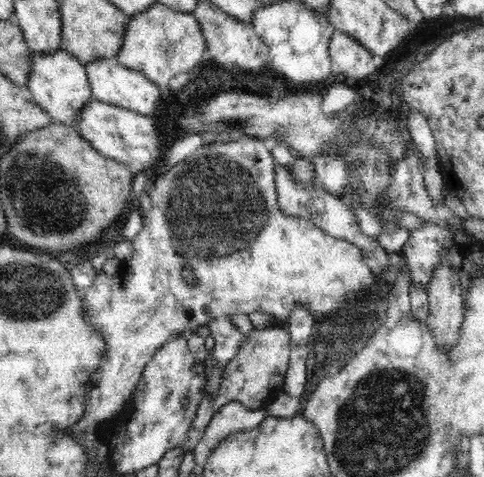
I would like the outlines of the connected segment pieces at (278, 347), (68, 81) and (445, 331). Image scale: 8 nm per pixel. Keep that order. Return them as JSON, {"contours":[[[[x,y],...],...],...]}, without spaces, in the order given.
{"contours":[[[[278,327],[254,328],[252,332],[245,335],[240,351],[230,364],[223,368],[218,394],[215,397],[204,394],[200,401],[196,418],[192,421],[192,426],[184,444],[184,449],[188,453],[192,453],[198,441],[204,436],[210,420],[218,412],[218,408],[222,408],[224,404],[236,401],[246,408],[260,412],[283,391],[282,388],[291,356],[290,341],[289,332]]],[[[63,48],[44,54],[35,51],[30,53],[32,53],[32,64],[26,88],[32,91],[32,99],[50,115],[50,124],[76,126],[80,110],[84,108],[86,102],[94,99],[84,63]]],[[[444,261],[435,270],[427,288],[430,316],[427,324],[440,351],[456,349],[464,320],[464,299],[460,277]]]]}

